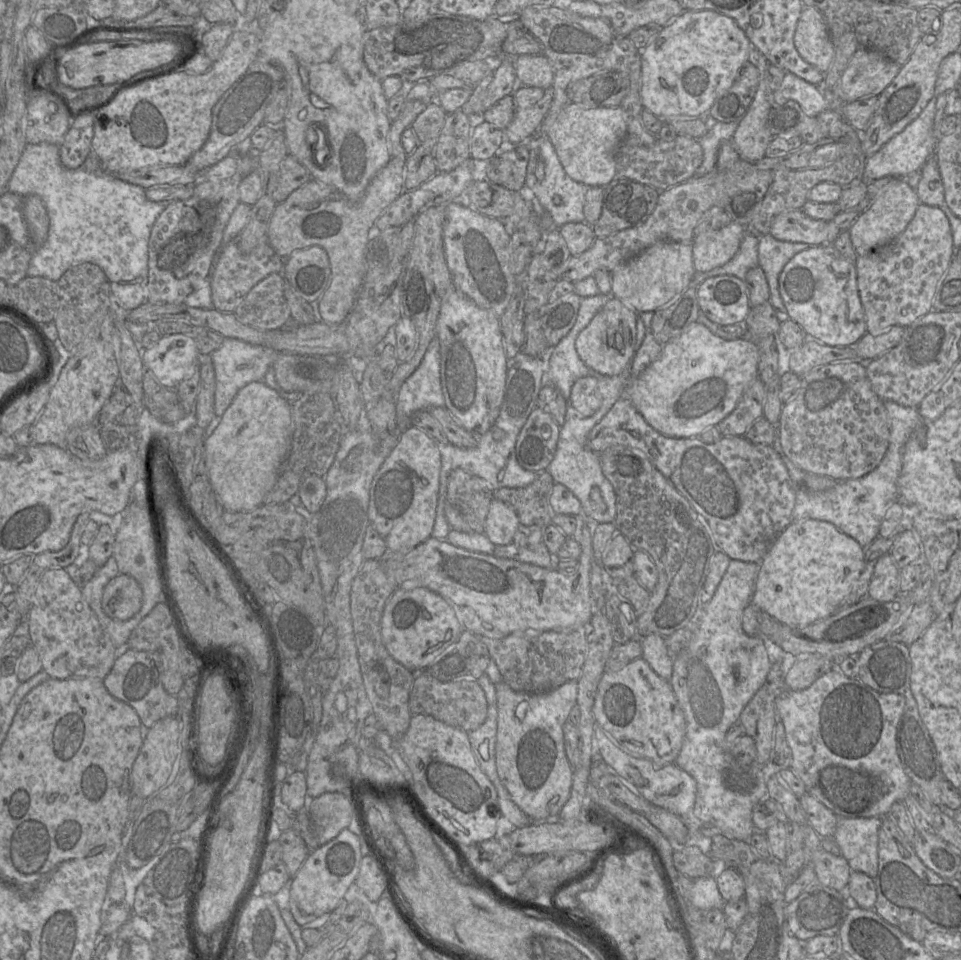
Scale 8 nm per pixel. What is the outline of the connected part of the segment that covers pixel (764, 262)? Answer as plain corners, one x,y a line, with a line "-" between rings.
769,233
759,237
758,266
765,274
770,291
769,301
775,309
786,312
779,292
778,280
781,271
793,256
809,247
805,243
777,240

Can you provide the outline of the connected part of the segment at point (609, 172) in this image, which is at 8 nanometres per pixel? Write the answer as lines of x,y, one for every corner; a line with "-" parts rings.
569,103
546,135
571,179
589,187
605,187
616,176
616,154
628,135
628,128
621,106
592,108
582,103

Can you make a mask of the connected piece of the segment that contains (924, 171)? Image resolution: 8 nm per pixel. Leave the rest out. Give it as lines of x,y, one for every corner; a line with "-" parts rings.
934,155
922,166
920,173
921,178
916,191
920,203
942,208
945,205
944,186

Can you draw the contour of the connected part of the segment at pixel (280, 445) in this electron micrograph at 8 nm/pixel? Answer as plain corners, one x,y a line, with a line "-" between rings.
264,381
251,382
238,391
204,444
206,475
225,511
249,512
263,504
265,496
274,487
290,451
292,431
291,404

